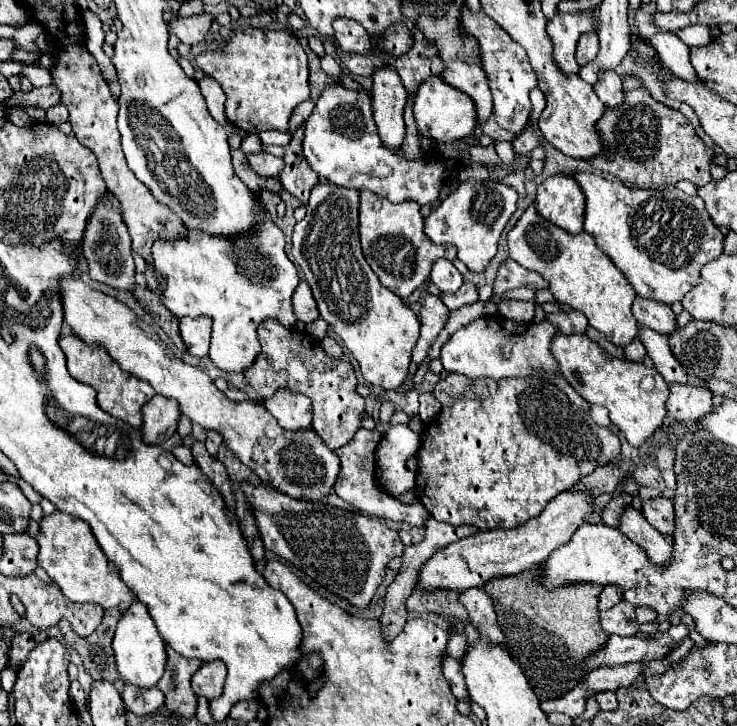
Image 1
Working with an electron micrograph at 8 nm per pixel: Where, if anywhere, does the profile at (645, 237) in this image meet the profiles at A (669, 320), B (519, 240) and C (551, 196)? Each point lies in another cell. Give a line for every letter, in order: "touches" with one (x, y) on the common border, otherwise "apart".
A: touches (654, 300)
B: touches (611, 261)
C: touches (585, 199)

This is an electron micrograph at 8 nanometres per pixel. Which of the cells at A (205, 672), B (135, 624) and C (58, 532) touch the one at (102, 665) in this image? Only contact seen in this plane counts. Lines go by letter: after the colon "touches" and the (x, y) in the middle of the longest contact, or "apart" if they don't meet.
A: apart
B: touches (113, 648)
C: touches (114, 609)

